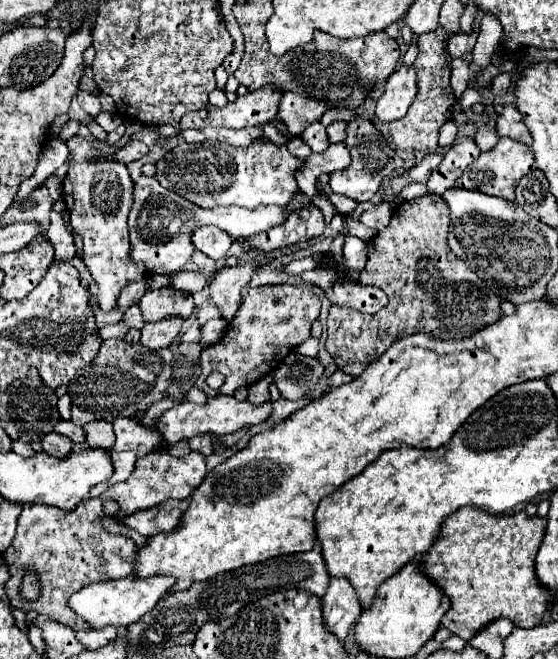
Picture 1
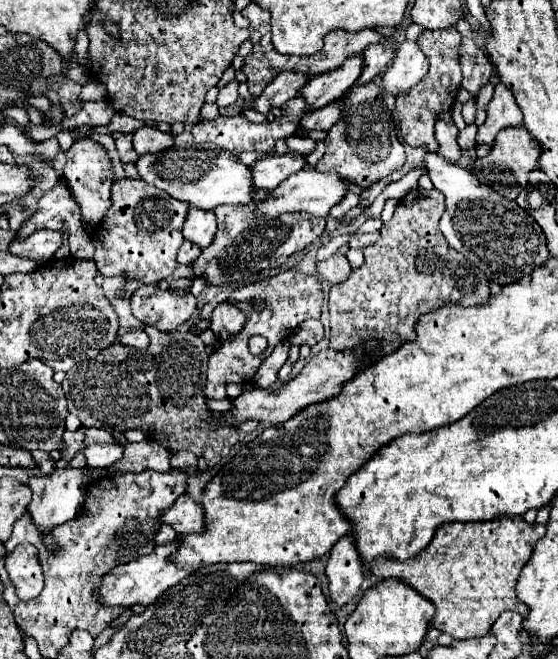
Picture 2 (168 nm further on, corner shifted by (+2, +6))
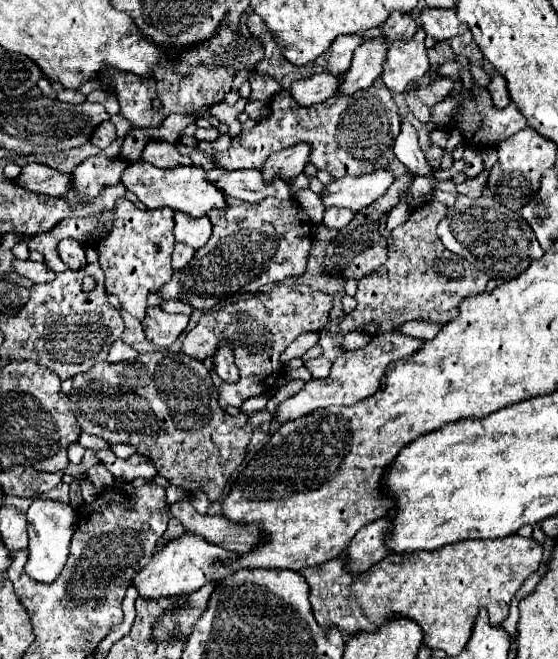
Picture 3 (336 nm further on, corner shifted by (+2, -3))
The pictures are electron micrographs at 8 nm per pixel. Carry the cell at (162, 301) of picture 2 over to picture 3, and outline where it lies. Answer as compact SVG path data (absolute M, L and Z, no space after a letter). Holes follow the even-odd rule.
M149 308L145 316L145 336L159 348L169 348L185 330L189 316L165 314L161 308Z

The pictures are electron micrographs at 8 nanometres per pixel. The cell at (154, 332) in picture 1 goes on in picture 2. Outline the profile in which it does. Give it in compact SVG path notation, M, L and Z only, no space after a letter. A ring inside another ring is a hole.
M137 329L137 331L129 331L125 333L121 339L119 339L123 345L131 345L131 347L147 347L149 345L149 335L143 331L143 329Z

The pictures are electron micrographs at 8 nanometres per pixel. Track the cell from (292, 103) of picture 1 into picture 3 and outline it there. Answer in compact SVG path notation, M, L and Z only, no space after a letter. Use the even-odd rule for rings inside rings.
M385 36L363 40L363 44L355 50L351 68L343 74L341 90L343 94L353 94L355 90L363 90L371 86L383 70L387 58L387 40Z

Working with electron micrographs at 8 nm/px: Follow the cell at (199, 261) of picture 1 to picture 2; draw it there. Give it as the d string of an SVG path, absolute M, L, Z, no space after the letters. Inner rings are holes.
M185 241L183 245L181 245L181 249L179 249L179 255L177 255L177 261L179 263L191 263L191 261L195 261L197 257L201 255L201 249L197 245L193 245L191 241Z

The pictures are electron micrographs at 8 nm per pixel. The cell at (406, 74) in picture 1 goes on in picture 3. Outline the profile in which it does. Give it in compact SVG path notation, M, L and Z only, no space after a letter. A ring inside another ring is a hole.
M419 28L411 40L395 40L389 46L381 78L393 94L401 94L409 84L417 82L429 72L431 66L427 60L425 36L425 30Z

